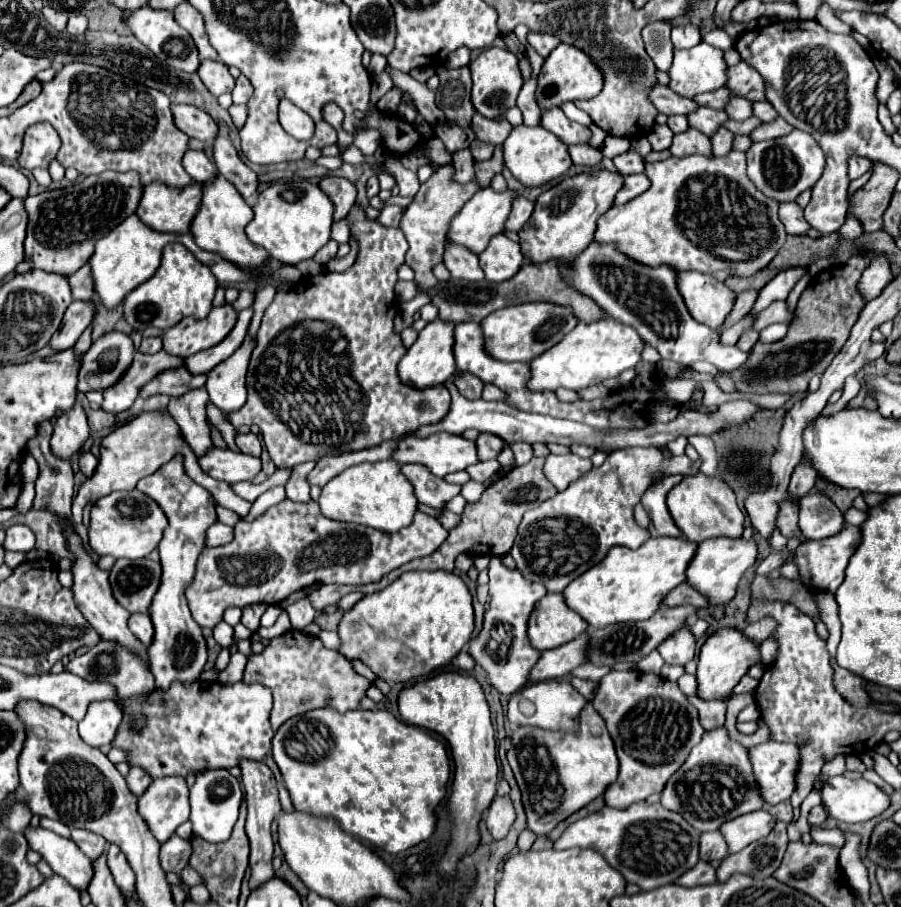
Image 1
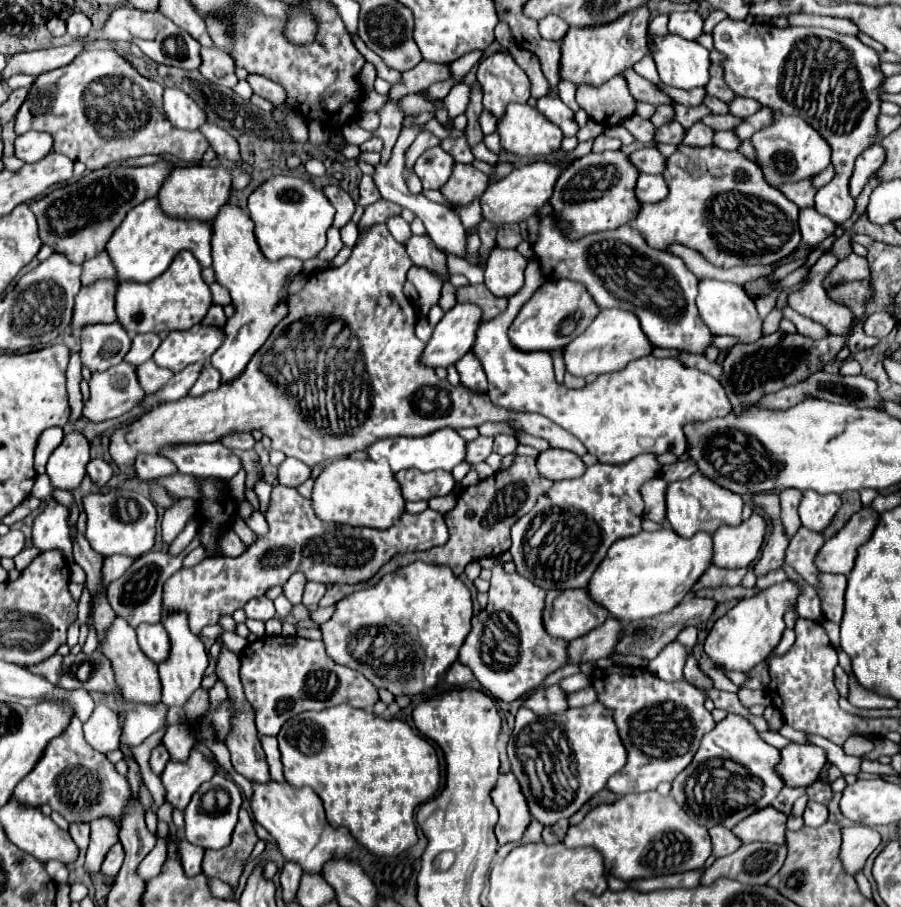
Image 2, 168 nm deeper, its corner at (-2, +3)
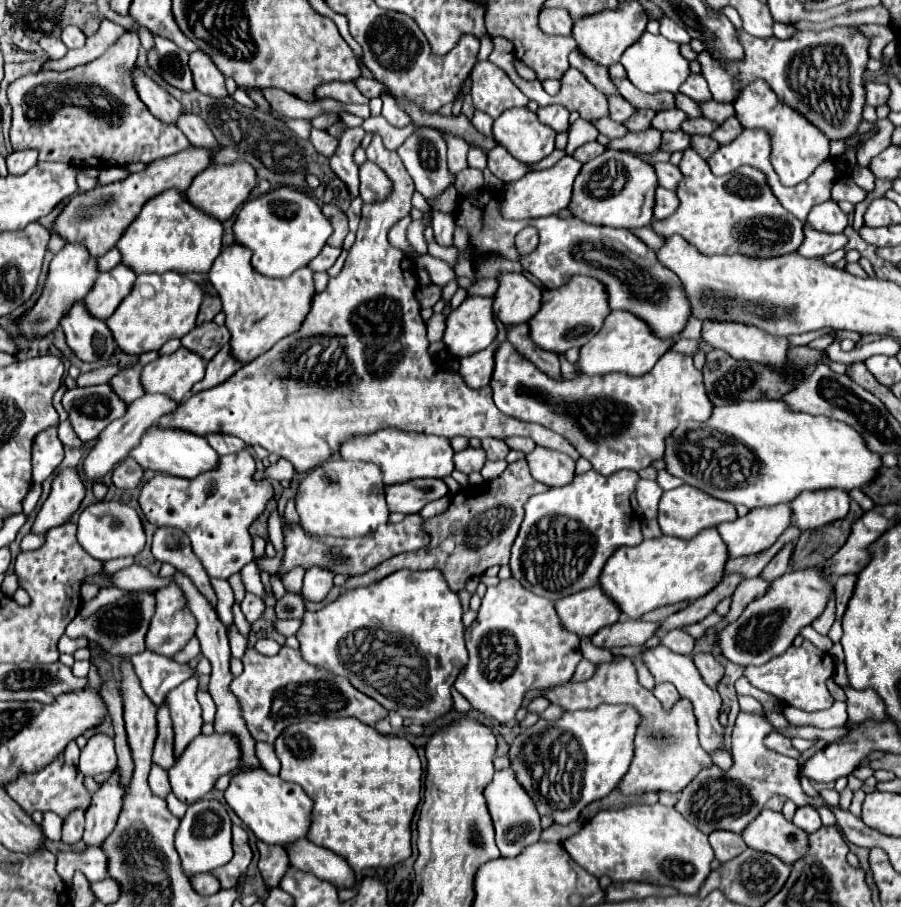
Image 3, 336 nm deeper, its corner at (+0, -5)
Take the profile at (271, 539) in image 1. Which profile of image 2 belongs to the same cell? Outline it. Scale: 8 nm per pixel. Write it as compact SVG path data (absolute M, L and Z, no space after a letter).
M275 486L271 494L271 508L265 514L269 522L269 534L261 536L253 546L245 550L239 558L205 558L193 568L181 568L175 572L167 584L163 586L163 616L161 620L171 612L185 612L189 618L189 628L193 634L199 634L201 628L215 624L219 620L219 614L233 614L237 608L243 608L251 598L259 598L265 594L271 586L283 586L293 572L303 572L307 580L315 582L335 582L335 584L357 584L361 580L371 578L387 560L391 560L397 552L415 552L415 550L429 550L433 546L441 546L449 540L449 532L443 520L443 514L427 508L419 514L403 512L401 518L389 528L389 530L371 530L371 528L353 528L353 526L335 526L321 522L313 508L311 500L299 496L295 488L289 486Z

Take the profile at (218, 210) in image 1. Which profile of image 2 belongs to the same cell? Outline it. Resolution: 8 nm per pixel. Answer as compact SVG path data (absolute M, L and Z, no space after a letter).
M223 206L213 220L213 230L215 280L229 290L235 312L225 324L225 340L211 356L211 364L221 372L223 382L231 382L245 370L251 356L265 344L279 320L287 316L289 282L299 274L303 262L297 258L283 258L279 262L267 260L255 242L253 220L237 206Z

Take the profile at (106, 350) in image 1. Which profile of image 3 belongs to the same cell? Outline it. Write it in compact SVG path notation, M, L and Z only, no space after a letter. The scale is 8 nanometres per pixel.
M83 302L73 306L73 312L61 322L67 346L83 362L109 360L115 354L115 340L105 322L89 316Z

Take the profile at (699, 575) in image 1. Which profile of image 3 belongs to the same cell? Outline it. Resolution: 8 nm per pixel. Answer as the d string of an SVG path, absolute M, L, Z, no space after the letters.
M787 504L769 508L753 508L747 516L717 526L729 558L751 556L767 550L781 532L791 524L791 510Z

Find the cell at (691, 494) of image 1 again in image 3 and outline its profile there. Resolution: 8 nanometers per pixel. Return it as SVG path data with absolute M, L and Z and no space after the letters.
M689 484L663 492L661 502L659 502L657 522L661 526L661 532L667 536L673 536L673 538L681 538L681 540L691 540L705 528L713 528L713 526L719 526L721 522L733 522L733 520L737 520L737 510L733 504L721 502Z

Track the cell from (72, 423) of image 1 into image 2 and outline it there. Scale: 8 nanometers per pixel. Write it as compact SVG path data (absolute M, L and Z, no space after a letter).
M71 432L63 438L61 446L51 454L49 464L47 464L47 476L51 478L51 486L59 490L69 490L73 492L75 488L81 486L81 480L85 476L85 466L89 462L89 442L83 438L81 432Z

